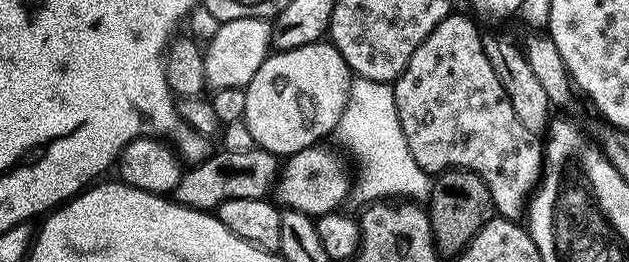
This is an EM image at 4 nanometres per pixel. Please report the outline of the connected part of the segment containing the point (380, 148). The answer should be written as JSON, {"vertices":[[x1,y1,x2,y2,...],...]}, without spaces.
{"vertices":[[357,79,351,88,349,107,341,118,341,127,349,127,353,139,365,135,365,180,361,183,361,195,369,199,365,201,385,201,393,197,389,195,409,195,405,197,423,199,421,201,430,198,431,177,411,157,401,128,401,115,397,112,397,96,390,84]]}

